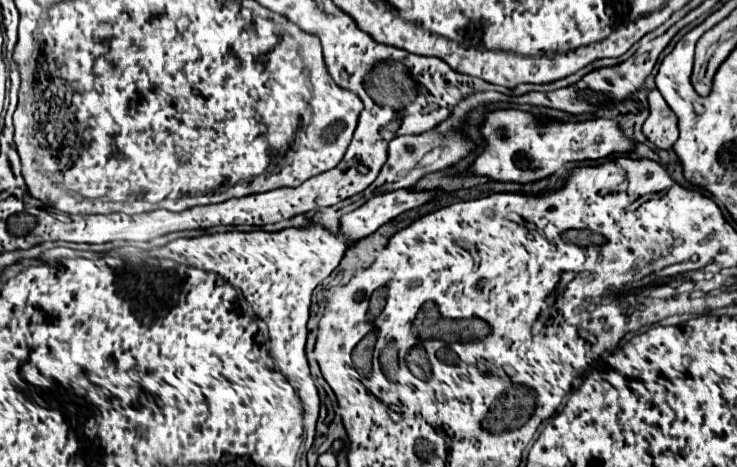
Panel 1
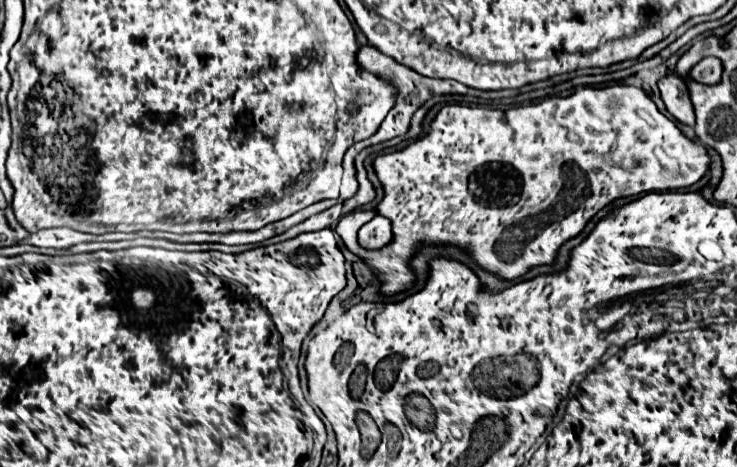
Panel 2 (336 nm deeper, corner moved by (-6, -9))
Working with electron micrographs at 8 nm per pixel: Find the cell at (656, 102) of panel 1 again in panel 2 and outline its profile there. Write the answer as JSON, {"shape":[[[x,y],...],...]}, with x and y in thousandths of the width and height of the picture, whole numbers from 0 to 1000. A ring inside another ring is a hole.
{"shape":[[[908,158],[908,163],[894,171],[894,193],[897,193],[897,210],[900,210],[905,236],[921,261],[940,270],[943,266],[943,244],[940,244],[940,223],[938,223],[929,171],[919,158]]]}

